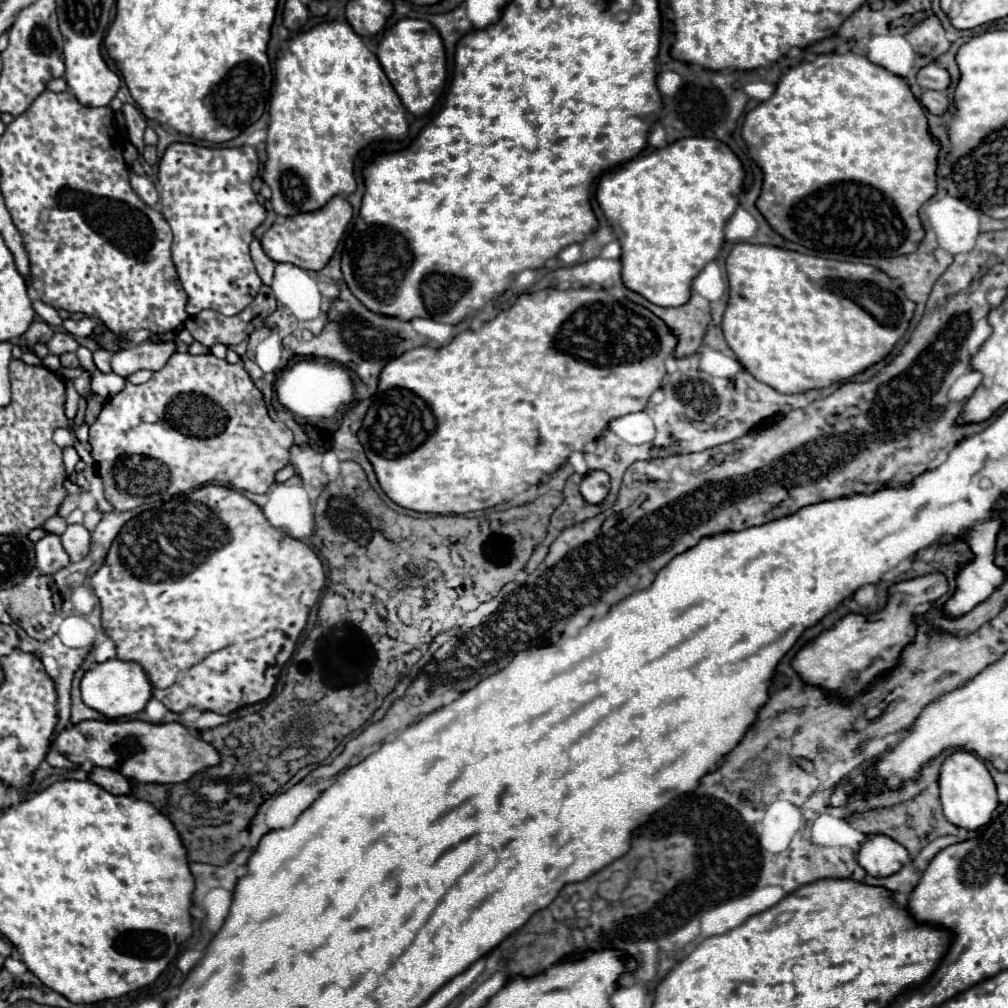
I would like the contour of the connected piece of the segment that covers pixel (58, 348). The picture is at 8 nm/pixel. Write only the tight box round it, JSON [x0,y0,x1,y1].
[47,332,79,356]

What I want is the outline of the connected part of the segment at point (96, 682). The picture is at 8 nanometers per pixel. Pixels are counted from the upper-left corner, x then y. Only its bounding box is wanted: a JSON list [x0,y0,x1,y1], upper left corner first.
[81,660,151,720]

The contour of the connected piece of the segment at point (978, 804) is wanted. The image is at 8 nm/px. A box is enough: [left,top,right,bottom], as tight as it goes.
[939,750,999,830]

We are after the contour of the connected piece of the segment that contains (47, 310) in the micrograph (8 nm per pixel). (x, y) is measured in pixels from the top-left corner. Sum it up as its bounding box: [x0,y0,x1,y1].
[33,300,63,326]

